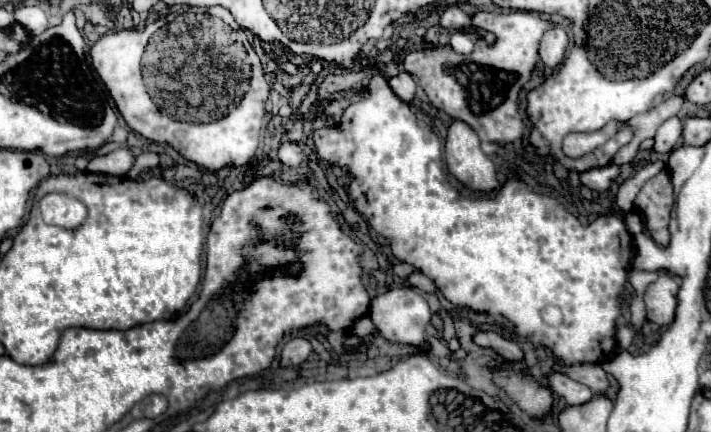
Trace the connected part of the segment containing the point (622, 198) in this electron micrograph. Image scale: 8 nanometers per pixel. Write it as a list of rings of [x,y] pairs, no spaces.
[[[641,169],[637,175],[633,175],[631,179],[627,179],[621,187],[619,187],[619,193],[617,193],[617,203],[623,211],[631,211],[633,209],[633,199],[635,195],[639,193],[639,189],[643,187],[643,183],[653,175],[653,171],[649,169]]]

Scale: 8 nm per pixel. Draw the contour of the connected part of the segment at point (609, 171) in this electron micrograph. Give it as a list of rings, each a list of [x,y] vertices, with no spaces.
[[[609,165],[609,167],[595,167],[589,171],[579,173],[579,181],[595,191],[607,191],[611,187],[611,183],[615,181],[615,177],[619,175],[619,167],[617,165]]]

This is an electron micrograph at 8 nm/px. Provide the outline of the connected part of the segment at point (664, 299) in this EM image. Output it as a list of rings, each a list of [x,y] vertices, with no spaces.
[[[659,273],[659,279],[645,289],[647,319],[657,325],[671,325],[675,319],[679,285],[669,273]]]

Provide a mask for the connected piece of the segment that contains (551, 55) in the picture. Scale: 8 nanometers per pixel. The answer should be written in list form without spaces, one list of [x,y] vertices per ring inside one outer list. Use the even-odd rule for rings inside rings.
[[[555,27],[555,29],[549,29],[543,39],[541,39],[541,61],[547,65],[547,67],[557,67],[563,63],[565,59],[565,51],[567,51],[567,45],[569,45],[569,37],[565,33],[563,27]]]

